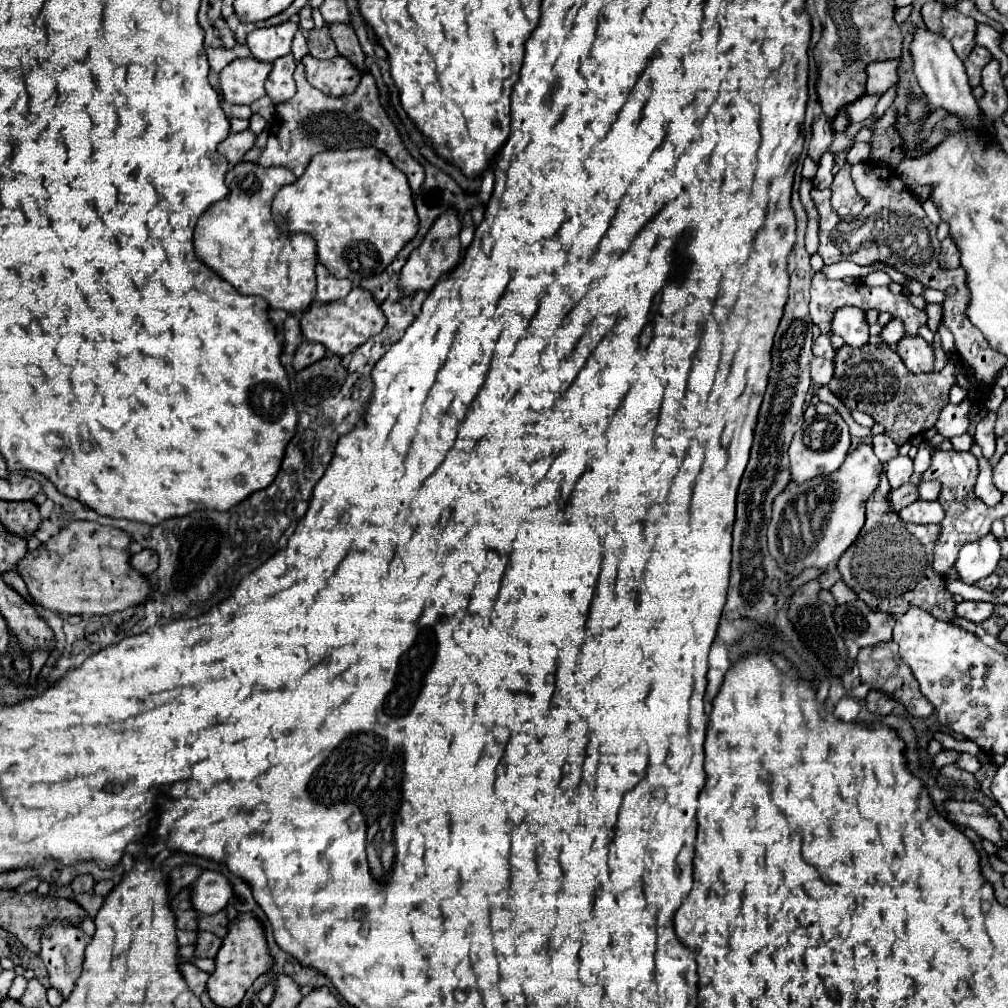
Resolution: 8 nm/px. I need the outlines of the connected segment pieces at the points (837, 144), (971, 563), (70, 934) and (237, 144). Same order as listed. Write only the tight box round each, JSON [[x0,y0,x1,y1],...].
[[830,133,854,151],[954,533,1000,583],[40,923,86,999],[218,131,256,165]]

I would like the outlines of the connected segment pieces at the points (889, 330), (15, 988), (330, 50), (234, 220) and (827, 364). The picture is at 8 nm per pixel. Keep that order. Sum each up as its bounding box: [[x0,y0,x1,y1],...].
[[880,319,906,347],[8,976,28,999],[308,25,338,59],[194,161,316,313],[810,357,834,385]]

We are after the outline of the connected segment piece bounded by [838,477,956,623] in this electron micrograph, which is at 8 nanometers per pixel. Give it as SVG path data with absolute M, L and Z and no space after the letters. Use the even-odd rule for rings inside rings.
M882 477L878 489L866 503L866 525L854 545L840 557L838 571L844 583L854 589L872 611L900 617L910 607L920 607L948 623L956 619L956 603L946 589L944 577L932 569L934 545L942 533L940 525L914 525L914 529L906 529L906 523L892 511L888 493L888 479Z

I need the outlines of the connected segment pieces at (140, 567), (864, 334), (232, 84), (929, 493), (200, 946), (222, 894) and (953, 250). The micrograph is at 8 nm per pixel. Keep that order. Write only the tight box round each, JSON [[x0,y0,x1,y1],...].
[[130,549,158,575],[832,307,870,347],[218,57,272,105],[920,481,940,499],[194,931,220,959],[192,871,232,915],[940,237,960,269]]

